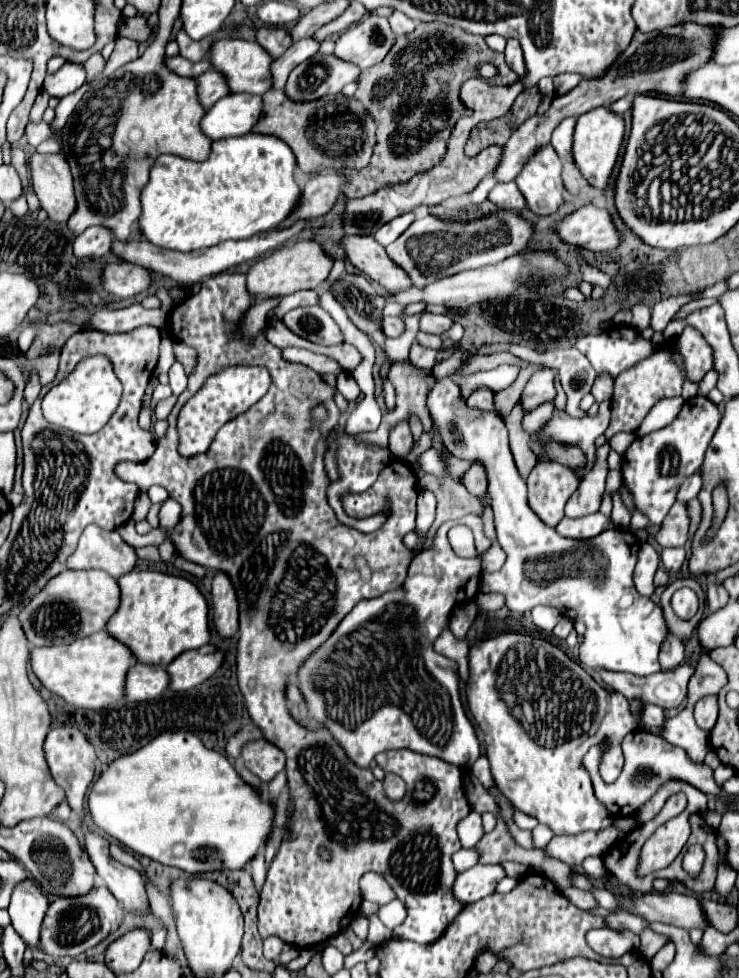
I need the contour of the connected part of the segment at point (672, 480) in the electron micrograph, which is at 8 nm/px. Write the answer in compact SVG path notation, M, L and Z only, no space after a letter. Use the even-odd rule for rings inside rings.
M697 395L685 401L681 413L671 425L653 431L641 439L635 439L633 445L627 449L627 453L623 455L623 467L621 467L623 481L629 485L635 497L637 511L643 511L653 525L661 525L667 511L675 503L679 483L683 483L683 479L689 477L691 473L699 471L703 455L709 447L713 433L719 427L719 421L721 421L721 411L717 409L717 405L711 399Z

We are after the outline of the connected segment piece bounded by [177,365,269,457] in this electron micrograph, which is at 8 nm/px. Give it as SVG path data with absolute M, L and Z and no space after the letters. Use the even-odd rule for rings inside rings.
M235 365L235 367L223 367L219 373L211 375L205 381L205 385L183 405L177 417L179 453L183 457L195 457L207 451L221 425L225 425L231 417L237 417L239 413L247 411L253 403L257 403L257 399L265 395L267 373L269 371L265 367Z

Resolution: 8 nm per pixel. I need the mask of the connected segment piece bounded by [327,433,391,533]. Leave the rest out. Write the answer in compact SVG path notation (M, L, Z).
M339 433L337 439L339 439L339 451L337 451L337 455L339 455L341 481L339 481L339 483L333 483L333 485L329 487L329 491L327 491L327 495L329 495L329 505L335 509L337 519L339 519L341 523L345 523L347 527L353 527L353 529L359 529L359 531L365 531L365 533L375 531L375 529L379 529L379 527L385 523L385 517L383 517L383 515L371 515L371 517L367 517L367 519L351 519L343 509L343 499L341 499L341 497L345 492L359 493L367 491L367 489L375 483L377 473L379 473L379 471L385 467L385 463L391 459L391 453L389 453L389 449L379 449L379 447L373 447L373 445L359 443L359 441L355 441L355 439L347 437L345 433Z

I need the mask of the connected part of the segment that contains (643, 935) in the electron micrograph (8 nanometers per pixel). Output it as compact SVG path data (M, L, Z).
M645 927L645 931L639 933L639 939L641 939L641 945L639 945L639 953L647 959L651 959L667 941L665 935L659 935L655 931L649 931L649 927Z

